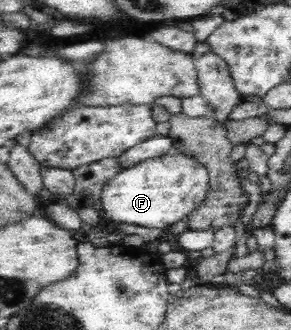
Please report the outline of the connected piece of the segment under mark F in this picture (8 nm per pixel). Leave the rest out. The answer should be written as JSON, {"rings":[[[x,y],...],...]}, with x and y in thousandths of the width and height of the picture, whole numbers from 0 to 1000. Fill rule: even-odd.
{"rings":[[[595,458],[419,509],[351,570],[347,621],[364,658],[509,694],[577,694],[701,621],[722,564],[722,521],[674,479]]]}

